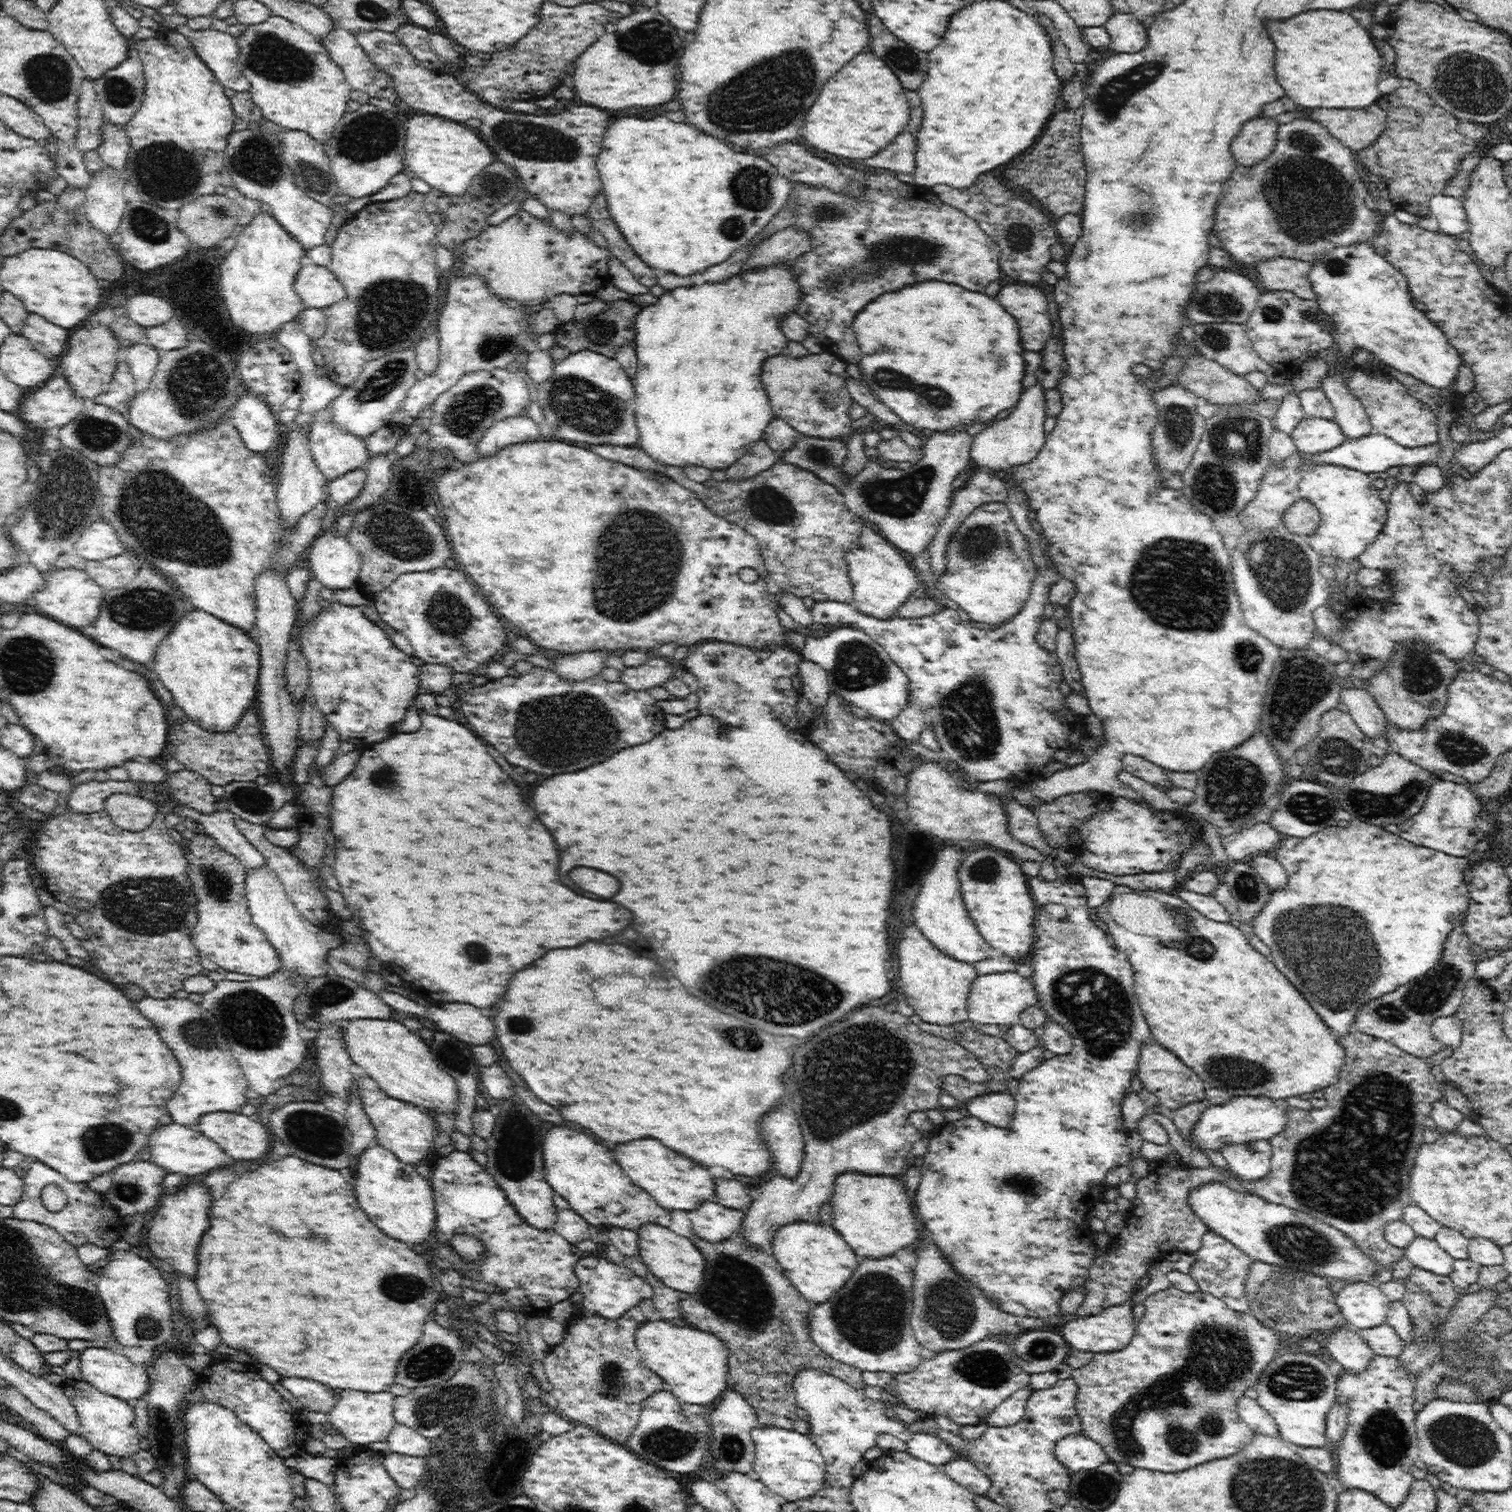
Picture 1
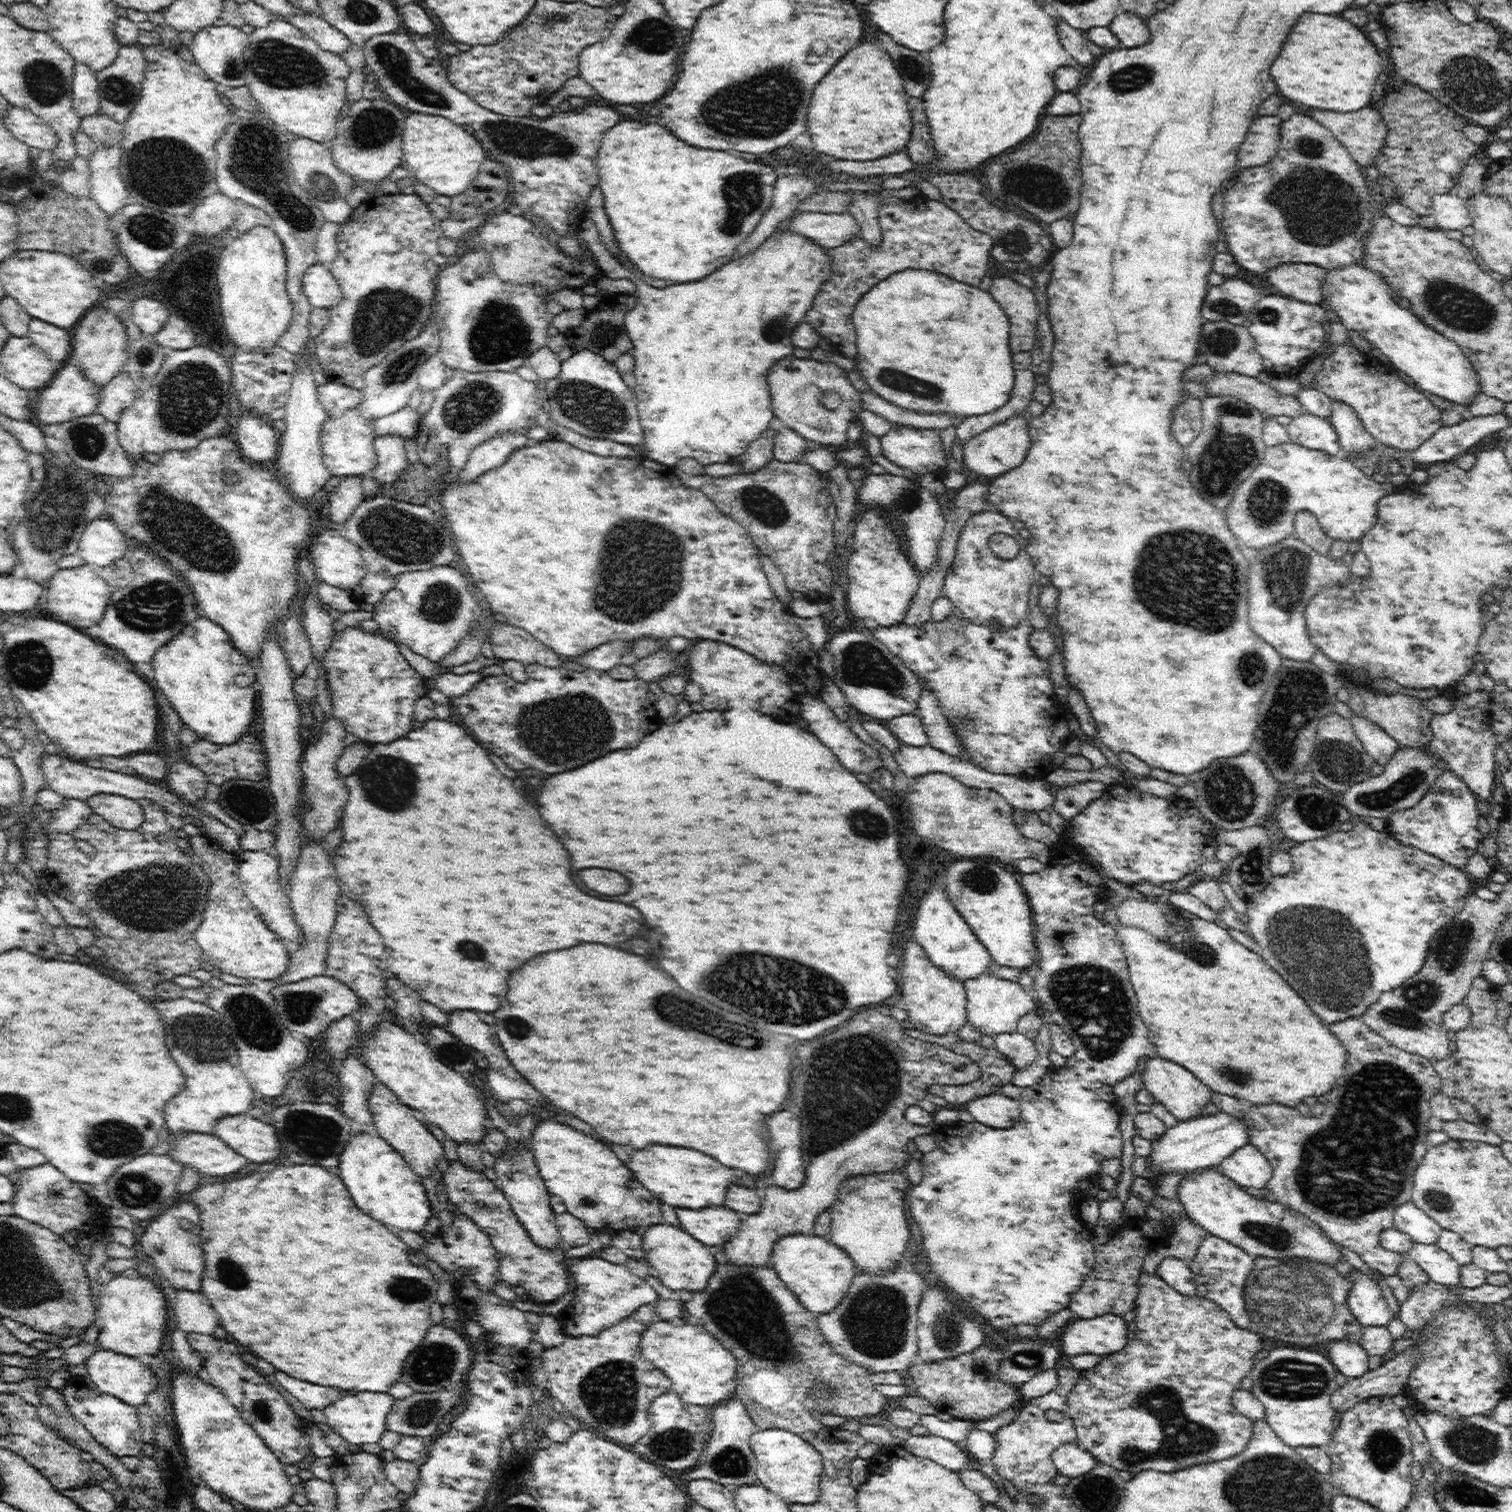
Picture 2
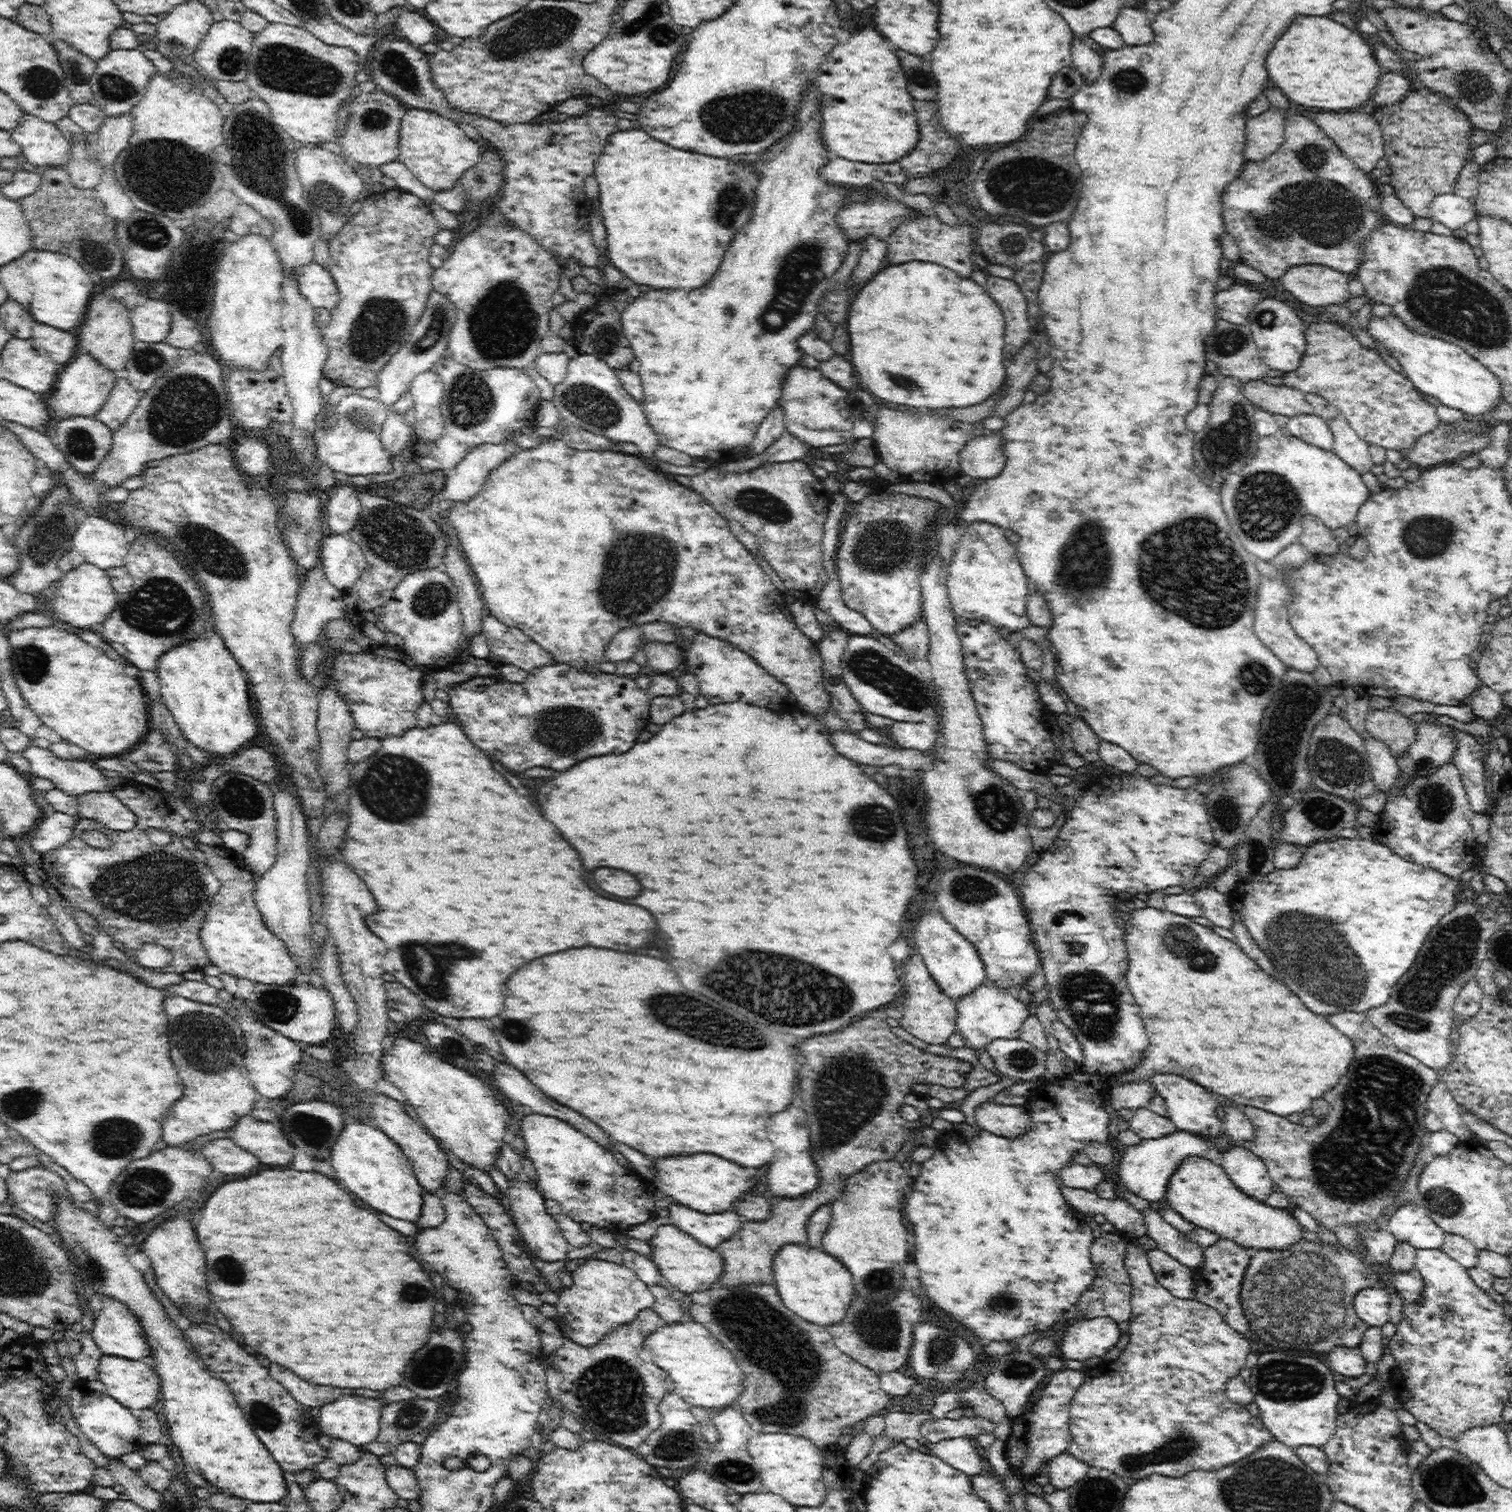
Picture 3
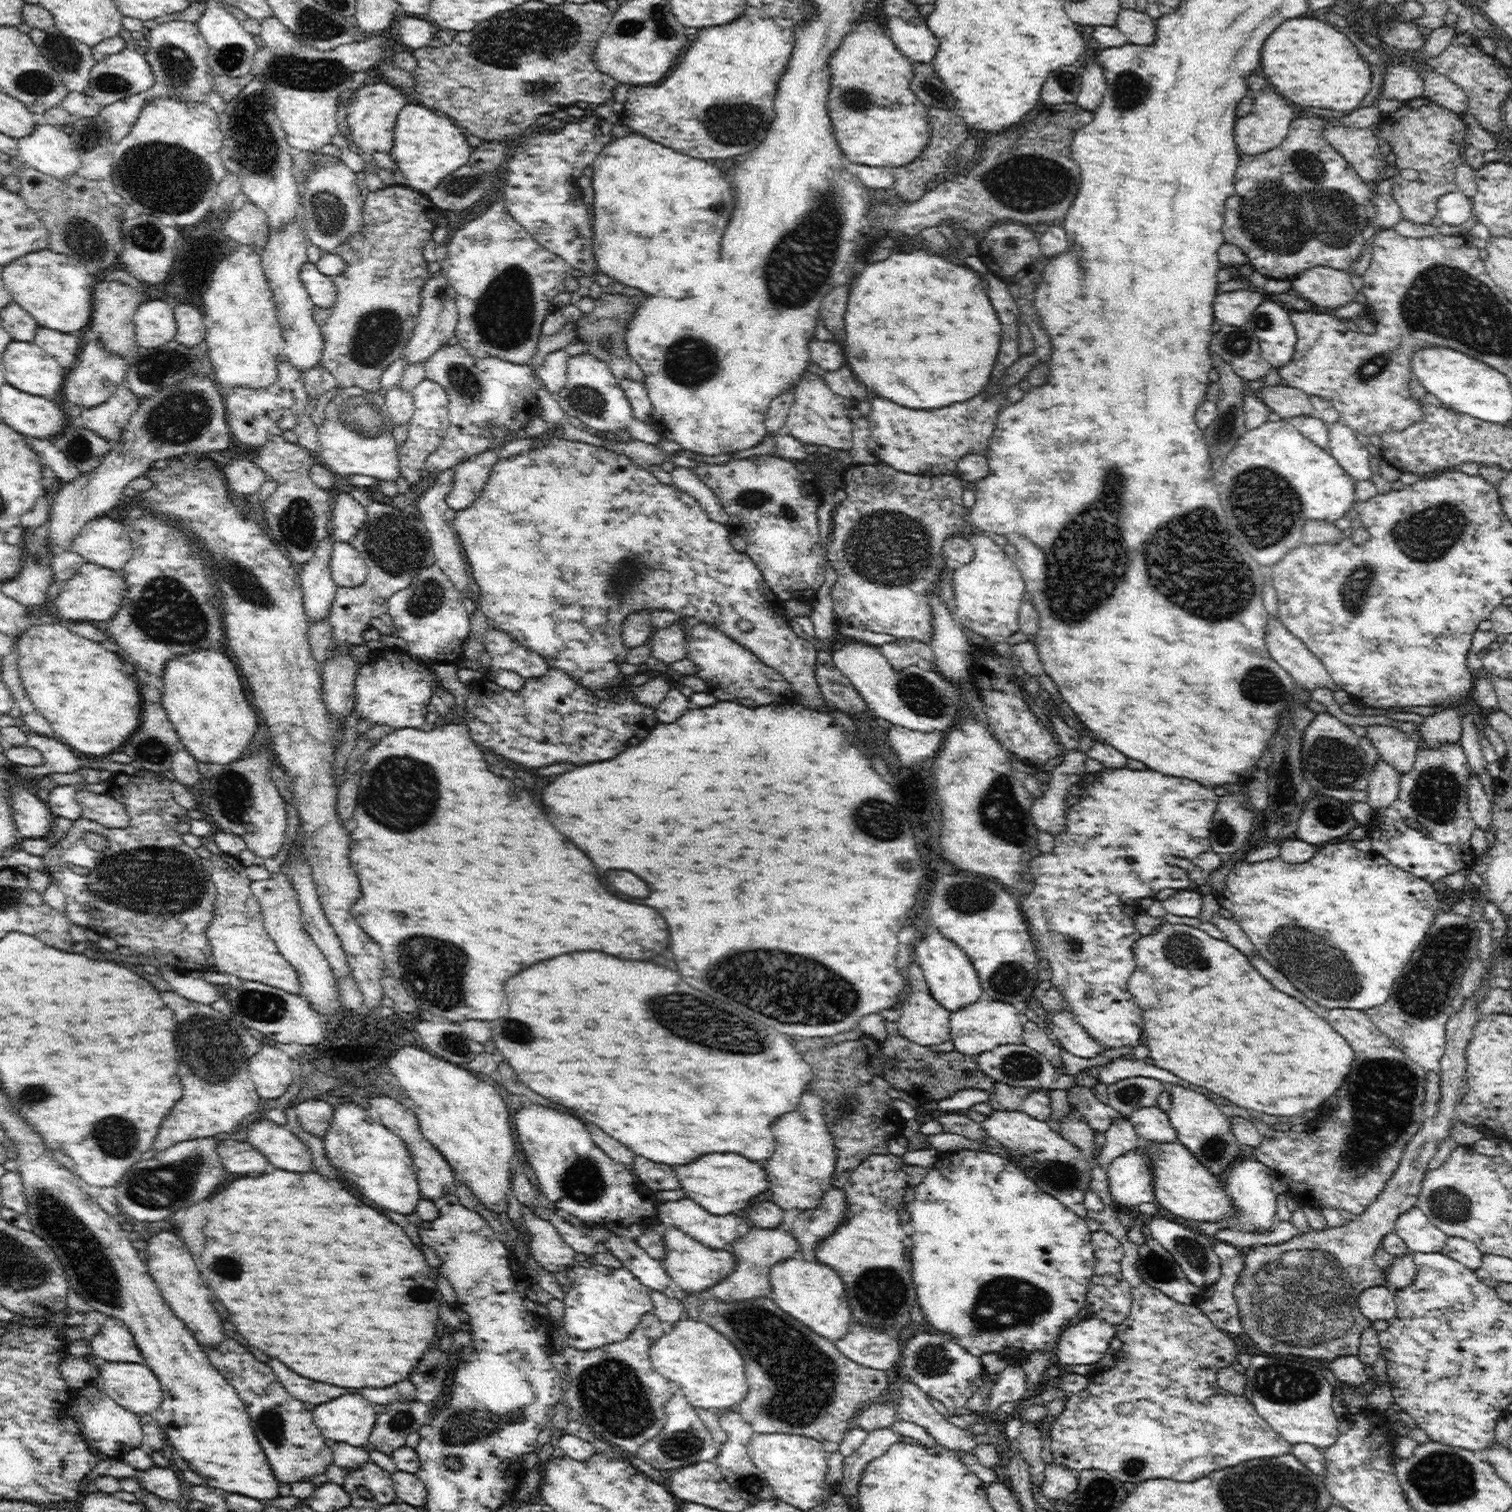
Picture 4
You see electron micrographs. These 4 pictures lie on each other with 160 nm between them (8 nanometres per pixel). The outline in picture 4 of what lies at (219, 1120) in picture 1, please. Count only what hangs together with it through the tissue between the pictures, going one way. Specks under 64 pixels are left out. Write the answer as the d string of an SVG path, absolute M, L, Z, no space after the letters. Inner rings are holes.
M260 1119L249 1125L246 1140L254 1149L262 1152L270 1164L282 1170L306 1172L312 1166L308 1146L284 1125Z

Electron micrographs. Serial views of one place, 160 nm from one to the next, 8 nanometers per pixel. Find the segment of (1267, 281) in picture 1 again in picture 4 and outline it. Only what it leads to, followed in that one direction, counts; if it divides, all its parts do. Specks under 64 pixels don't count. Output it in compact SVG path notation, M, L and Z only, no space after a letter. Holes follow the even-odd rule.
M1326 266L1310 268L1292 279L1292 288L1320 307L1338 309L1355 299L1351 272Z

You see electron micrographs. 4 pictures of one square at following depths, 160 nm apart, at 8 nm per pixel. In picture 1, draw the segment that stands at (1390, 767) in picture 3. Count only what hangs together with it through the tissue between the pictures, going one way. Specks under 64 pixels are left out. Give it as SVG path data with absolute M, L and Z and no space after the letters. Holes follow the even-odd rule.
M1350 688L1341 694L1341 703L1346 704L1349 715L1358 729L1369 738L1384 738L1388 734L1388 718L1379 708L1366 688Z

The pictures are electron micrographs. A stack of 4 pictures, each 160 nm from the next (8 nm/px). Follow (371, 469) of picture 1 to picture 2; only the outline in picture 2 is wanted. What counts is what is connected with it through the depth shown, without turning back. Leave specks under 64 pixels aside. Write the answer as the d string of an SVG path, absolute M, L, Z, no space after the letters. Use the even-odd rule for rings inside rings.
M386 432L375 438L377 467L366 476L376 479L380 485L392 483L400 478L401 472L409 465L406 458L406 440L403 436Z

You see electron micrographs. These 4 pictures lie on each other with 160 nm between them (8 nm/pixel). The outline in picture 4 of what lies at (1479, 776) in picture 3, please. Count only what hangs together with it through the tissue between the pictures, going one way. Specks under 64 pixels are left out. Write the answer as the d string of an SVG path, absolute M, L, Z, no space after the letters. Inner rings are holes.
M1471 771L1467 780L1467 793L1469 797L1469 810L1476 826L1491 834L1492 802L1484 790L1481 779L1478 779L1473 771Z

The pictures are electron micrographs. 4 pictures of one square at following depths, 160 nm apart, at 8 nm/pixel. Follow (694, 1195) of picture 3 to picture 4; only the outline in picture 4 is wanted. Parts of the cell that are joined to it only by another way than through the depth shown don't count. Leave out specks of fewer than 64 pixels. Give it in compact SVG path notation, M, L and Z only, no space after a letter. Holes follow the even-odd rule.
M706 1154L696 1162L676 1166L680 1186L688 1198L706 1208L710 1214L730 1214L746 1208L758 1194L766 1192L768 1178L758 1162L750 1162L740 1154Z

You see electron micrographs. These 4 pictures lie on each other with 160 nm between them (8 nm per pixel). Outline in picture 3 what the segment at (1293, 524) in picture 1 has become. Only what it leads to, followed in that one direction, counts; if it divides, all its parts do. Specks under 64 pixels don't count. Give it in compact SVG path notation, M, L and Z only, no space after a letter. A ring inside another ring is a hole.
M1313 514L1302 517L1302 532L1299 535L1303 547L1311 554L1336 554L1340 552L1336 538L1332 535L1332 529L1328 528L1318 517Z

